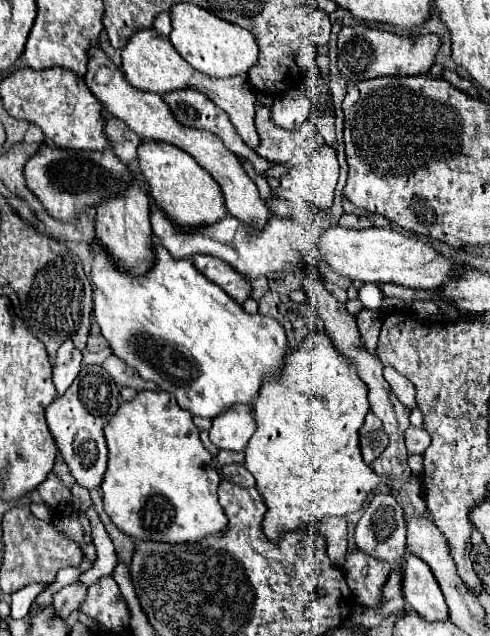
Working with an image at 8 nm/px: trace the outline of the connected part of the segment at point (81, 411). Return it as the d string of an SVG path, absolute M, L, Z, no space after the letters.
M100 365L82 367L70 389L46 407L46 421L52 437L56 439L56 447L62 453L76 483L86 489L100 487L104 479L108 463L104 427L116 415L118 407L120 407L120 389L116 381Z

